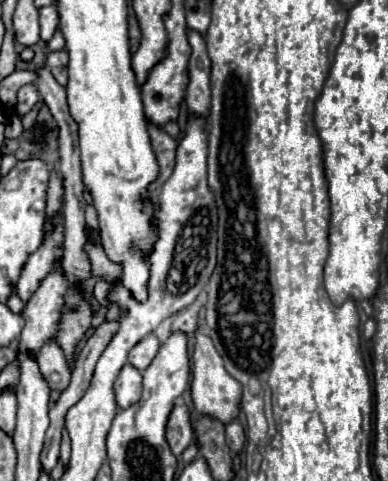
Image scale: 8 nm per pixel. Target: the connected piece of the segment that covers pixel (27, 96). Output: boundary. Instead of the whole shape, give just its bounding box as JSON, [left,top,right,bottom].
[16,84,40,118]

